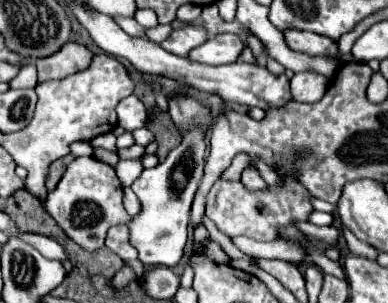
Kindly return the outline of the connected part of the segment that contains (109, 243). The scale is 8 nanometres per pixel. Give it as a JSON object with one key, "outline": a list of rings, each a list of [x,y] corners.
{"outline":[[[116,225],[116,227],[108,229],[108,235],[106,235],[106,247],[112,249],[114,253],[118,253],[124,261],[136,259],[136,257],[138,257],[136,249],[134,249],[132,243],[128,241],[128,227],[126,227],[126,225]]]}

